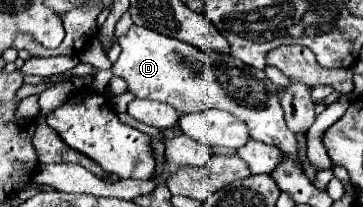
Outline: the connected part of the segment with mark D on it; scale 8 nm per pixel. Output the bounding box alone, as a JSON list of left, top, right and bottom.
[112,26,298,160]

